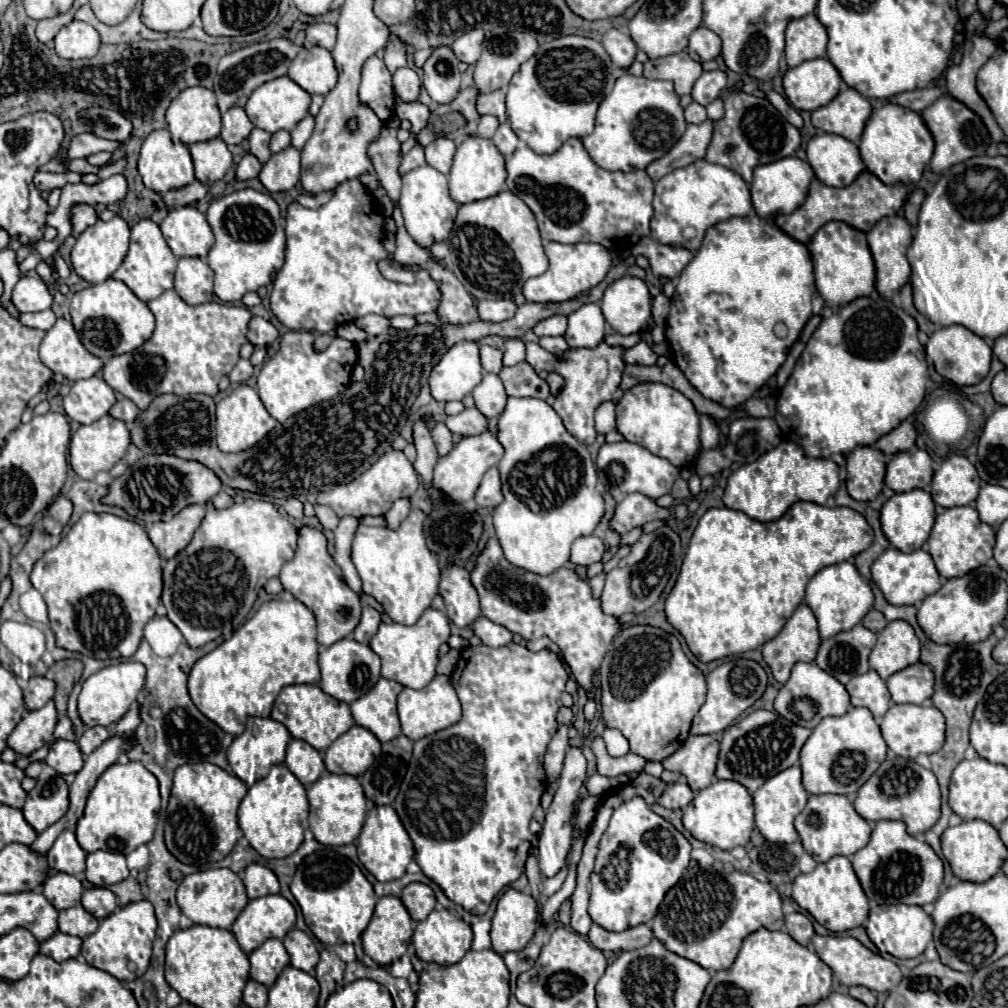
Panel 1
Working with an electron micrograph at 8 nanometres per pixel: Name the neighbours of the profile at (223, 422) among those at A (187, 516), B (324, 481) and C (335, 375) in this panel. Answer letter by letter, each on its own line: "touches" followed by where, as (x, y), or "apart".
A: apart
B: touches (234, 452)
C: touches (264, 405)

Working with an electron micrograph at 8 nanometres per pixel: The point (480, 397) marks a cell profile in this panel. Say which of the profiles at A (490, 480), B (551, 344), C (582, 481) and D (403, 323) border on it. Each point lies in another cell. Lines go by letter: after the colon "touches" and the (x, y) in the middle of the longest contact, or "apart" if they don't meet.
A: apart
B: apart
C: touches (503, 409)
D: apart

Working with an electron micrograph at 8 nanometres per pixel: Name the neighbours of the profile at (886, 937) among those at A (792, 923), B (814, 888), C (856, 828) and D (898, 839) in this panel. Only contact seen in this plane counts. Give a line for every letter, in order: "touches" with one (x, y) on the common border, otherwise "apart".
A: apart
B: touches (868, 915)
C: apart
D: touches (898, 903)

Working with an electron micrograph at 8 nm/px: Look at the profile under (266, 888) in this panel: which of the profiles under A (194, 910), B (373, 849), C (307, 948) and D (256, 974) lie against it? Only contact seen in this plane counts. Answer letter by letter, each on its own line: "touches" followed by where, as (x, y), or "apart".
A: touches (244, 887)
B: apart
C: apart
D: apart

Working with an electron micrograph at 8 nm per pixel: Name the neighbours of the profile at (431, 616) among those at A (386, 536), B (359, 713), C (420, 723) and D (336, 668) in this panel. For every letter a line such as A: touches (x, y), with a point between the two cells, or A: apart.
A: touches (412, 623)
B: touches (394, 680)
C: touches (422, 687)
D: touches (378, 656)

